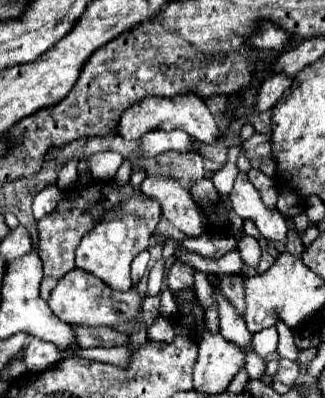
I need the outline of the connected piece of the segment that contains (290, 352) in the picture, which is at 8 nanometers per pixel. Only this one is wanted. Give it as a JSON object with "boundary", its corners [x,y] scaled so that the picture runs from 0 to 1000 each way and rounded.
{"boundary":[[[852,809],[846,819],[858,824],[858,874],[852,874],[858,894],[889,899],[889,905],[908,910],[914,894],[920,894],[920,879],[914,879],[914,869],[902,864],[902,829],[895,829],[889,819],[877,819],[871,809]]]}

